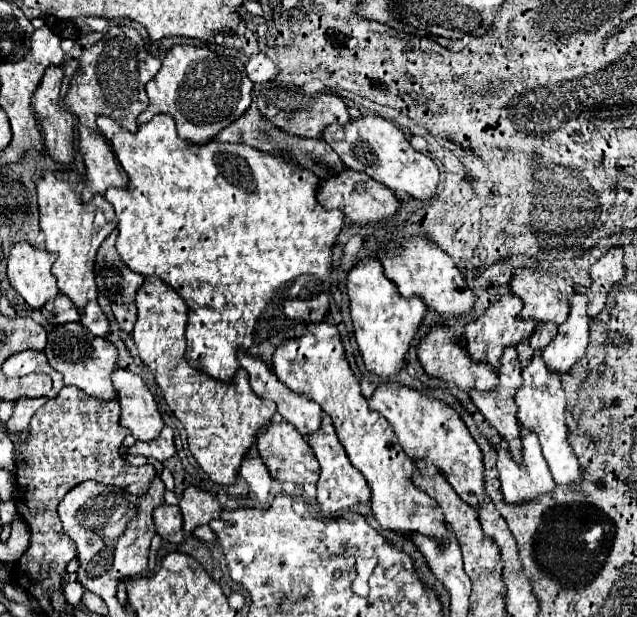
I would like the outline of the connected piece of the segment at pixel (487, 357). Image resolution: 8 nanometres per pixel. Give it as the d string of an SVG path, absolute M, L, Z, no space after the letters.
M509 292L509 294L499 296L477 320L469 322L465 326L465 340L467 340L469 356L473 360L483 360L497 370L503 348L505 346L515 346L515 342L519 342L519 338L527 338L527 336L533 334L535 322L533 320L521 320L521 316L519 316L521 308L523 308L521 298L515 296L513 292Z

